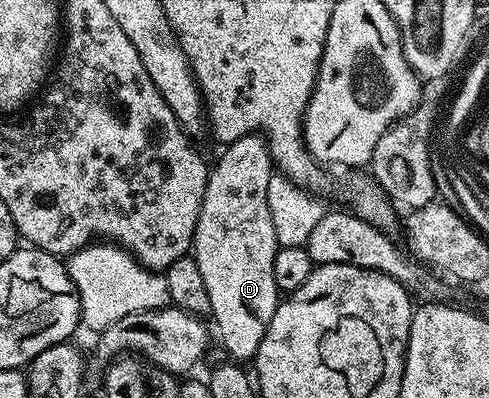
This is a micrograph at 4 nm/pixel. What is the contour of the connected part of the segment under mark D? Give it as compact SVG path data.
M252 135L230 142L227 154L208 172L207 186L203 192L203 205L199 209L199 221L195 224L193 256L205 279L205 291L209 291L211 317L223 336L223 345L239 363L250 362L259 349L267 325L273 319L281 300L273 279L273 259L277 248L273 219L267 202L267 187L273 174L271 153L262 136Z

